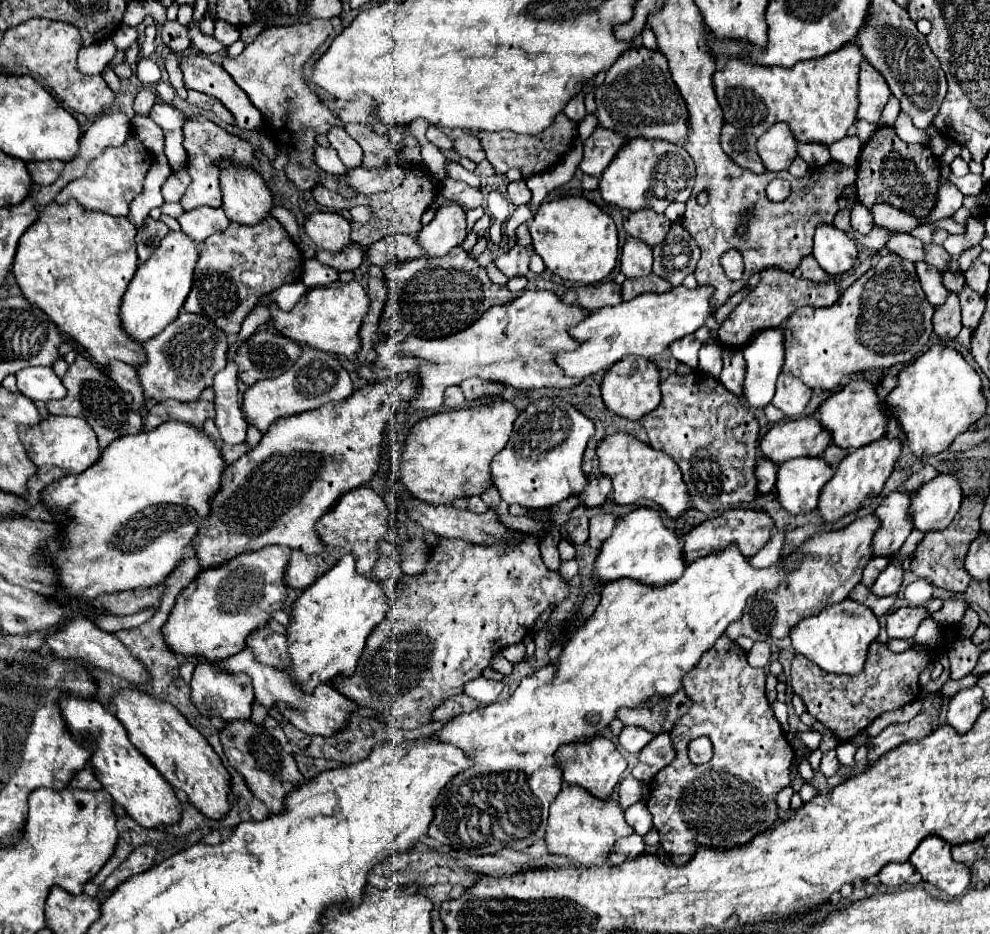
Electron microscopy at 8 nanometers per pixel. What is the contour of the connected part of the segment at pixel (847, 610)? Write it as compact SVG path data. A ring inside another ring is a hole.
M844 599L840 603L828 605L820 615L806 617L804 623L790 631L790 641L796 653L808 657L824 671L840 675L858 675L862 671L868 647L878 637L878 633L880 623L876 615L866 605L860 605L852 599Z

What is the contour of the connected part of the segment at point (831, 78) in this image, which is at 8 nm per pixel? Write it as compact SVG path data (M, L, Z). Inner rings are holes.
M846 45L842 51L796 63L790 69L730 59L722 71L714 73L714 85L726 123L760 137L774 123L782 121L800 143L832 145L846 137L848 127L856 121L858 71L860 49L856 45Z

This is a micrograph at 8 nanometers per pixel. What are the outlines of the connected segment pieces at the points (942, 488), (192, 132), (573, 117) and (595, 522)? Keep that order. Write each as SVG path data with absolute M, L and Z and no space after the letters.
M940 473L936 479L924 483L914 495L912 495L912 505L910 505L910 513L914 517L914 529L922 531L922 533L930 533L930 531L942 531L946 529L954 515L958 513L962 503L962 483L958 479L956 473Z
M196 115L192 119L186 119L184 125L184 147L186 153L190 157L190 177L192 183L188 185L186 193L180 199L180 205L184 207L184 211L196 209L200 205L208 205L208 207L220 207L222 205L222 193L220 193L220 183L218 183L218 157L228 157L228 161L238 163L238 165L254 165L254 149L250 143L242 141L236 135L226 133L224 129L220 129L218 125L214 125L212 121L208 121L204 115Z
M580 93L574 101L570 101L570 103L564 107L562 113L564 113L570 121L580 123L580 121L584 119L584 115L586 115L586 109L584 109L584 93Z
M596 513L590 517L590 535L588 535L588 545L598 549L606 537L614 531L616 527L616 517L610 513Z

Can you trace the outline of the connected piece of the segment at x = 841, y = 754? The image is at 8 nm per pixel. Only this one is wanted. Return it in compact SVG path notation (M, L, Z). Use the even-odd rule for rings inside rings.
M850 742L839 743L836 747L837 758L842 765L846 767L854 767L856 761L854 759L857 747Z

